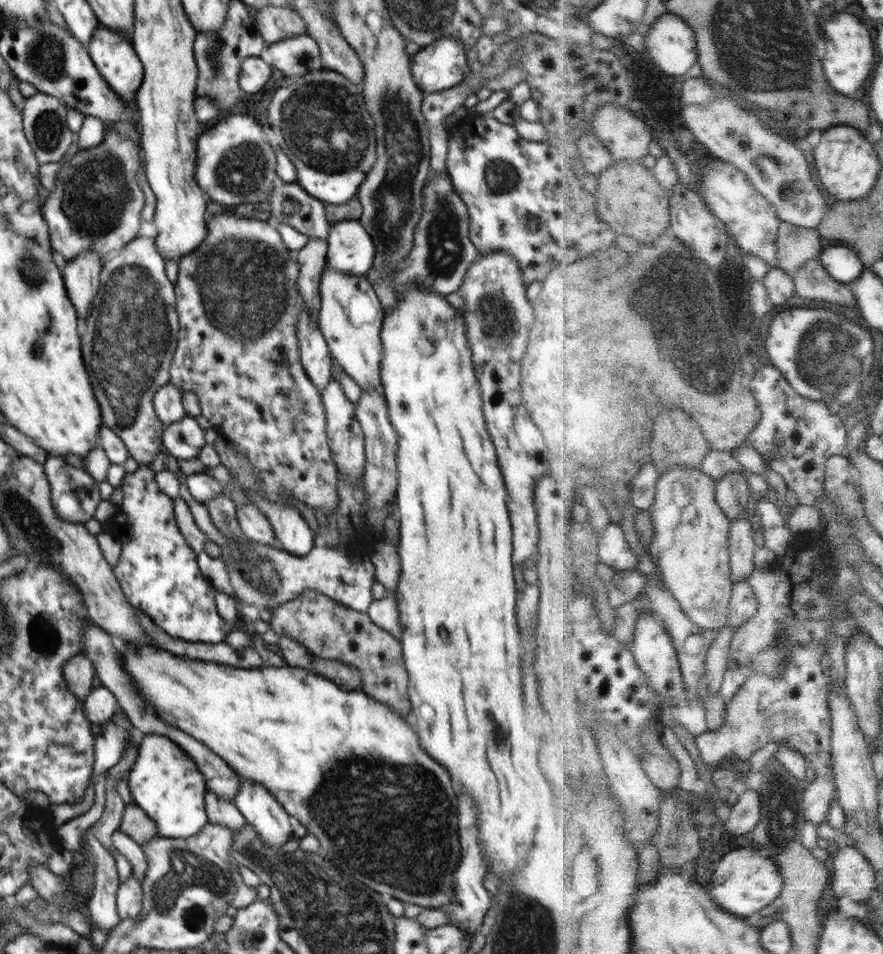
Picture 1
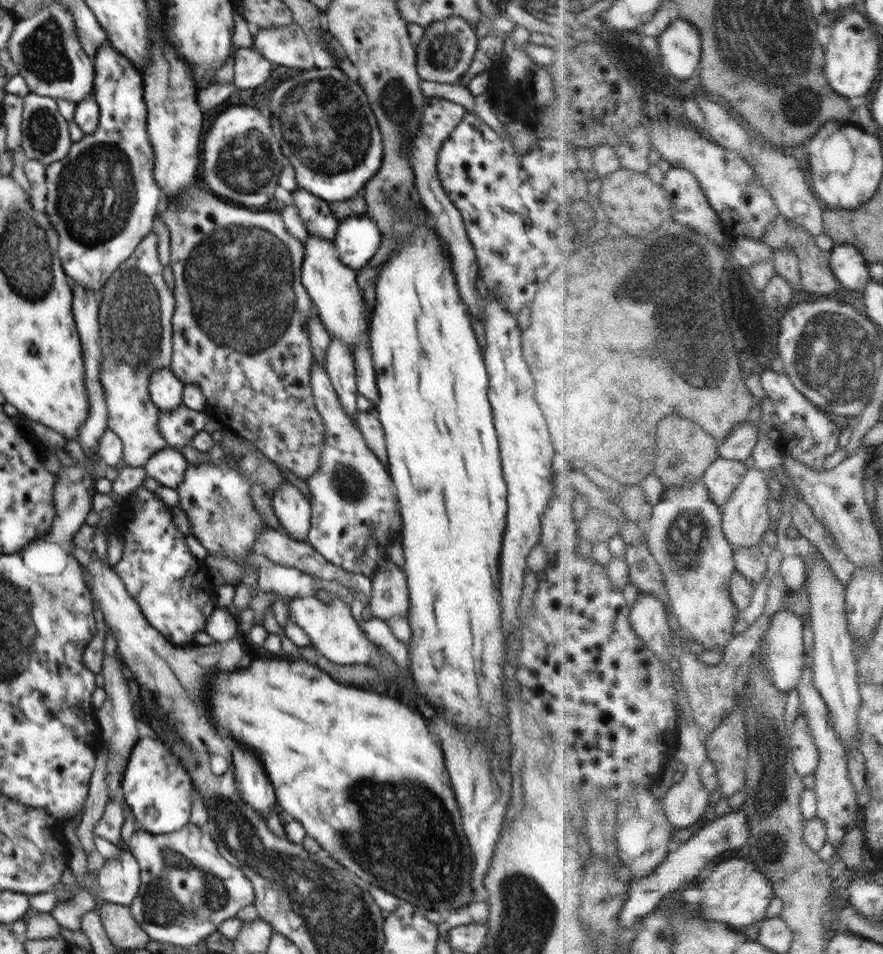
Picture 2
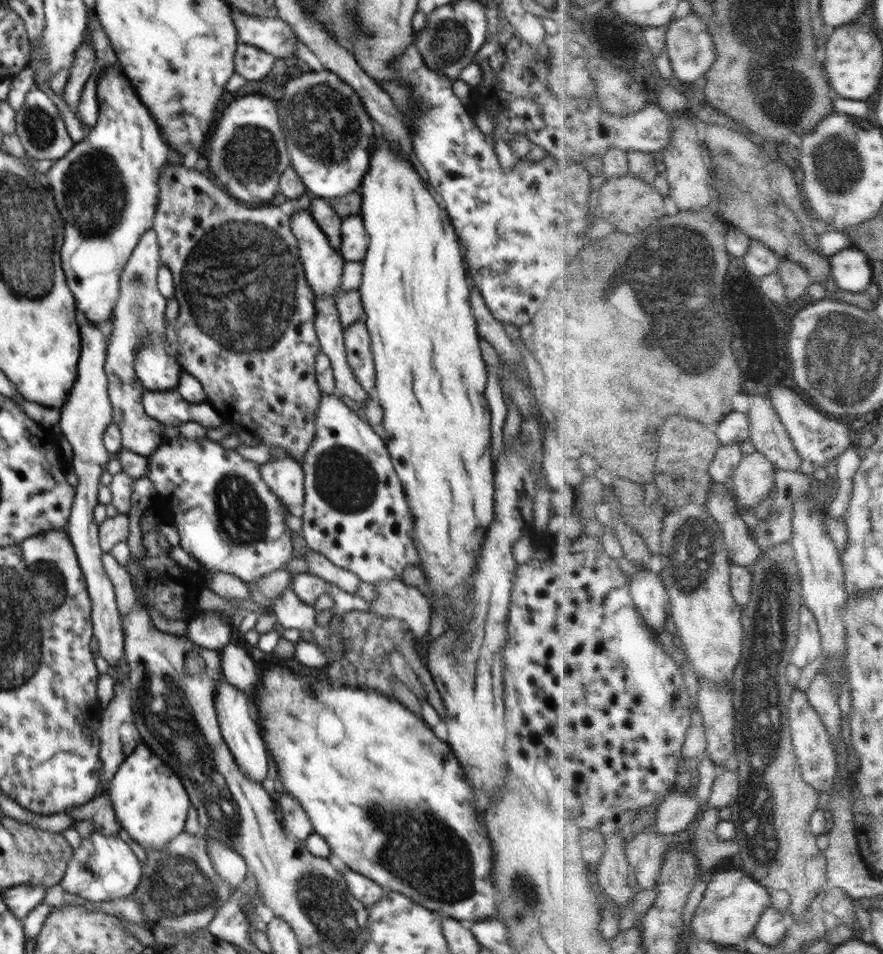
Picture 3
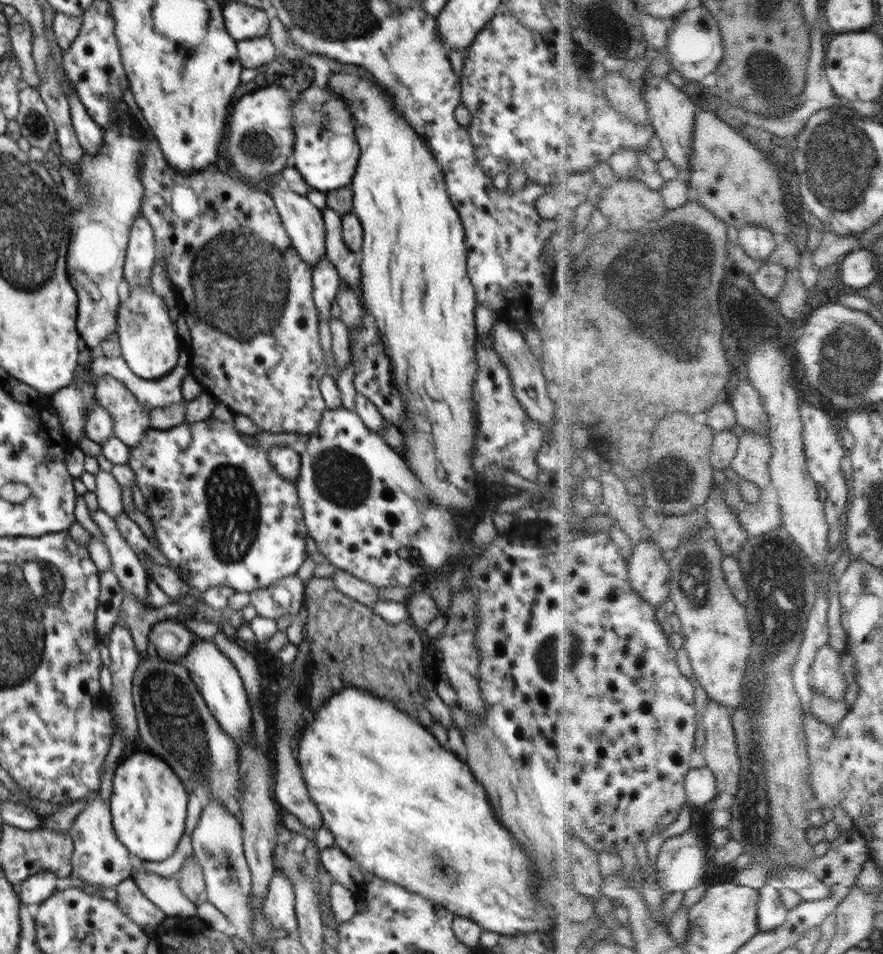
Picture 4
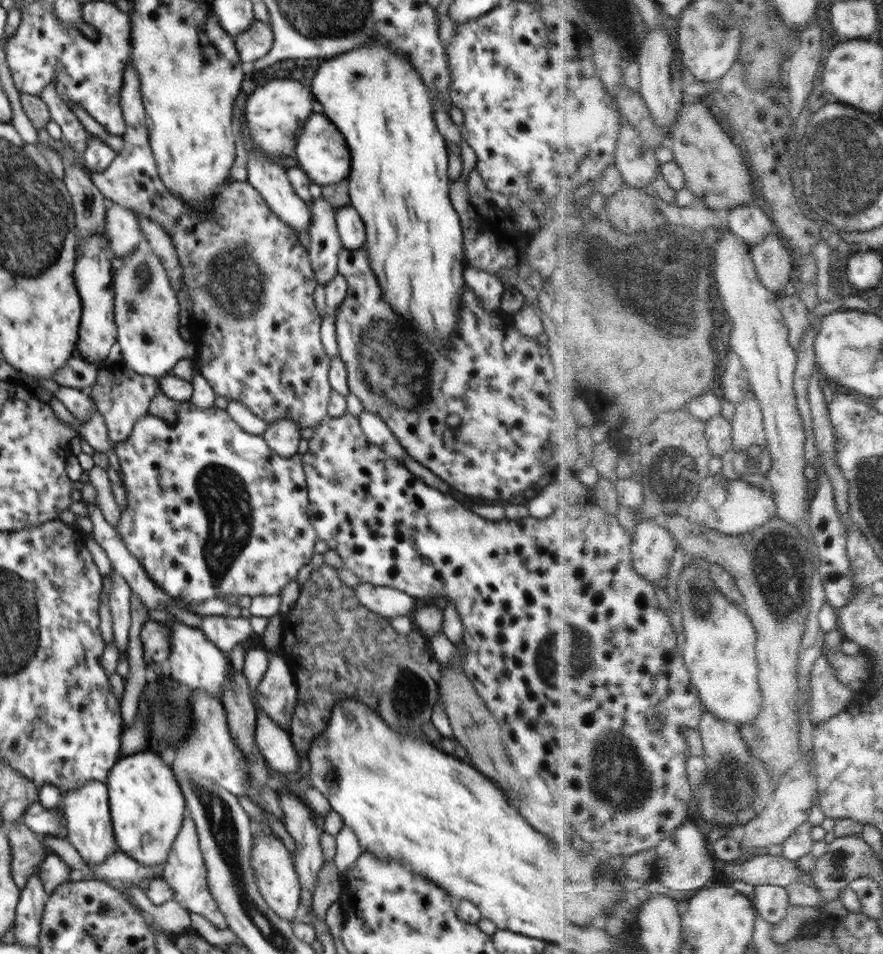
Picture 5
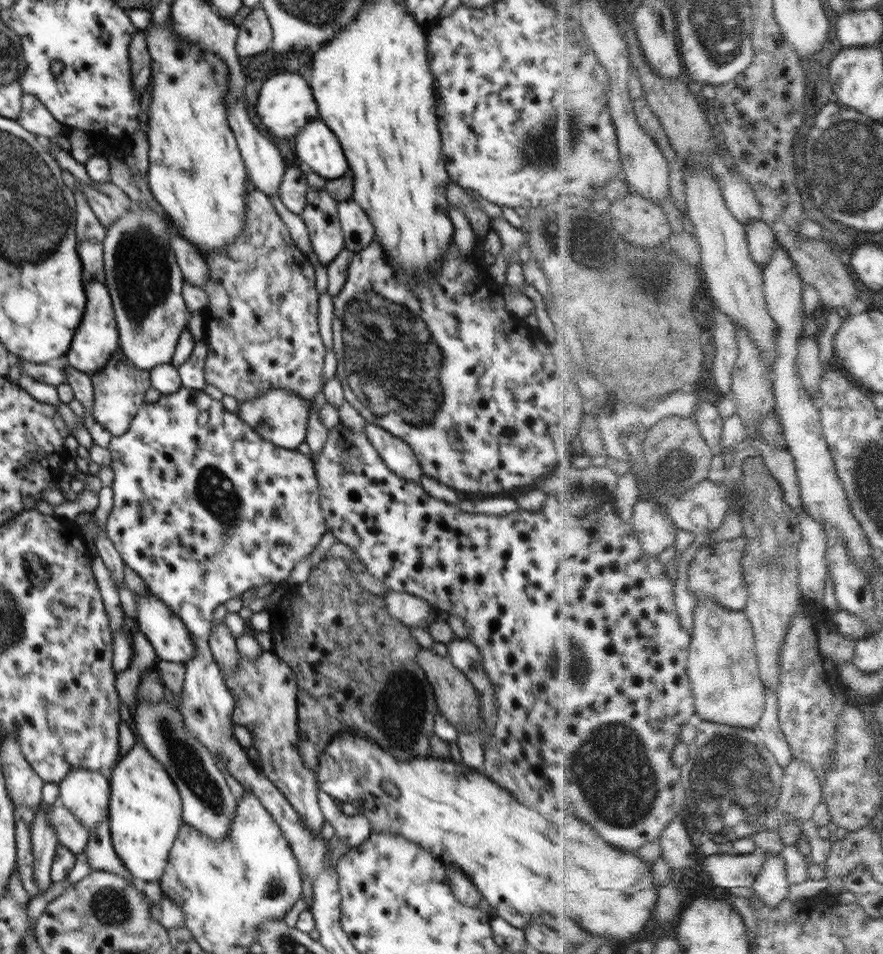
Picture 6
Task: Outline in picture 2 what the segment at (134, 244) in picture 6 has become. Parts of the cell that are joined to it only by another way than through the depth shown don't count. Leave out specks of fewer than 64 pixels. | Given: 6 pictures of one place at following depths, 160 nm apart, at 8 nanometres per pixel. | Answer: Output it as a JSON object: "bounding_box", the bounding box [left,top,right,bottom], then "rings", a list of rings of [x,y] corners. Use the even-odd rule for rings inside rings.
{"bounding_box":[148,368,184,412],"rings":[[[170,368],[152,373],[150,382],[148,382],[150,401],[161,412],[169,412],[169,410],[176,410],[180,407],[184,388],[184,382],[180,382]]]}

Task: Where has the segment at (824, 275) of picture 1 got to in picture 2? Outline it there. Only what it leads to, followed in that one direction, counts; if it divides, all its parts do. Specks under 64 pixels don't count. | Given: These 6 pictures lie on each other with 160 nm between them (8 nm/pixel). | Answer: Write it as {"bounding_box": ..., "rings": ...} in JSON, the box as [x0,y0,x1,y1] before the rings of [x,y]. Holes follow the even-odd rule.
{"bounding_box":[764,213,842,294],"rings":[[[781,213],[777,221],[770,227],[769,233],[764,238],[766,245],[773,248],[773,251],[787,248],[797,252],[801,258],[802,271],[804,272],[804,289],[810,293],[815,294],[832,294],[834,288],[836,292],[842,290],[842,282],[836,276],[831,263],[831,254],[825,252],[818,246],[816,242],[816,235],[812,234],[805,226],[790,220],[785,214]]]}

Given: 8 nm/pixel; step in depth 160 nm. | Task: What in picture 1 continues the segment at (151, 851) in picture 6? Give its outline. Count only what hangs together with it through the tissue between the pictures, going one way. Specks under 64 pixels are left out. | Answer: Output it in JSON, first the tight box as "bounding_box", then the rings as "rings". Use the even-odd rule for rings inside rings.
{"bounding_box":[127,734,209,837],"rings":[[[147,734],[141,735],[139,740],[142,740],[142,744],[139,742],[140,754],[134,768],[127,774],[135,805],[154,822],[158,837],[194,837],[209,824],[204,806],[208,791],[204,775],[194,760],[167,736]]]}

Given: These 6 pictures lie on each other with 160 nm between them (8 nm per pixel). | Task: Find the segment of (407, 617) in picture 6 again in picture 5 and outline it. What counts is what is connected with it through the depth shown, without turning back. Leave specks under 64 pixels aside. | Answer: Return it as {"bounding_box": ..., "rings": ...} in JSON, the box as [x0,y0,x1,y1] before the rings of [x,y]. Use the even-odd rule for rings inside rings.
{"bounding_box":[355,582,421,620],"rings":[[[367,582],[359,583],[355,589],[357,600],[372,613],[388,617],[390,620],[400,615],[411,616],[418,610],[421,601],[401,590],[373,585]]]}

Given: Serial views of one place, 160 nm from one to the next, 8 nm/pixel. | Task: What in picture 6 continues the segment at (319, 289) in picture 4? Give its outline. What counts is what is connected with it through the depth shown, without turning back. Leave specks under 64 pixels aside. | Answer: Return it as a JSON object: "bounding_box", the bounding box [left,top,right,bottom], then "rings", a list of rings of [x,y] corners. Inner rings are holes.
{"bounding_box":[301,186,345,265],"rings":[[[309,186],[306,198],[301,217],[308,227],[314,254],[323,265],[328,265],[345,248],[337,213],[338,202],[325,188],[313,186]]]}

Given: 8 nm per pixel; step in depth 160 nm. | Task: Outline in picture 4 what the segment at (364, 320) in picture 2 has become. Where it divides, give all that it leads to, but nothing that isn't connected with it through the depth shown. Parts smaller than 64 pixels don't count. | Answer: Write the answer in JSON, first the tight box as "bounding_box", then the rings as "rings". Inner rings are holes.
{"bounding_box":[263,178,327,268],"rings":[[[279,178],[268,180],[263,189],[273,198],[292,246],[298,251],[300,258],[313,268],[325,256],[327,249],[325,224],[323,223],[321,210],[306,197],[287,188],[286,183]]]}

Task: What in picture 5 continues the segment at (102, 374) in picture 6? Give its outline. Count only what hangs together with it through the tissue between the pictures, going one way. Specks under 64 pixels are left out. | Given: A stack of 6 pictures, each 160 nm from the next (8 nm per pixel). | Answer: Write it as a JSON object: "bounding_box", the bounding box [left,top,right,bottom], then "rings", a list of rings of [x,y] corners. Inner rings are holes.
{"bounding_box":[89,365,159,444],"rings":[[[125,365],[118,368],[104,366],[98,368],[98,374],[95,384],[89,389],[90,394],[97,410],[104,417],[109,439],[119,444],[131,435],[133,426],[148,413],[150,404],[159,391],[159,383],[156,377],[142,376]]]}

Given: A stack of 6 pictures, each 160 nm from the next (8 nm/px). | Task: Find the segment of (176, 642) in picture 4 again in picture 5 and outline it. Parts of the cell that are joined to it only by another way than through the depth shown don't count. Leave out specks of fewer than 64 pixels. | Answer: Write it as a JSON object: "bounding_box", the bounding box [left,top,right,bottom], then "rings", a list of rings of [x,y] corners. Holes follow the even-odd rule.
{"bounding_box":[141,620,171,664],"rings":[[[148,620],[141,630],[141,641],[143,644],[143,659],[146,664],[152,661],[154,664],[166,664],[171,653],[170,629],[157,621]]]}

